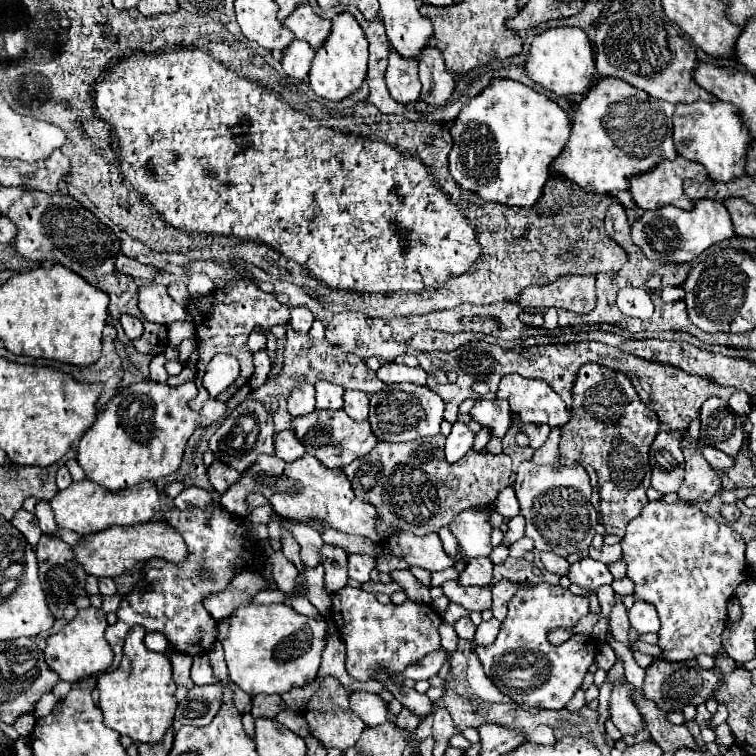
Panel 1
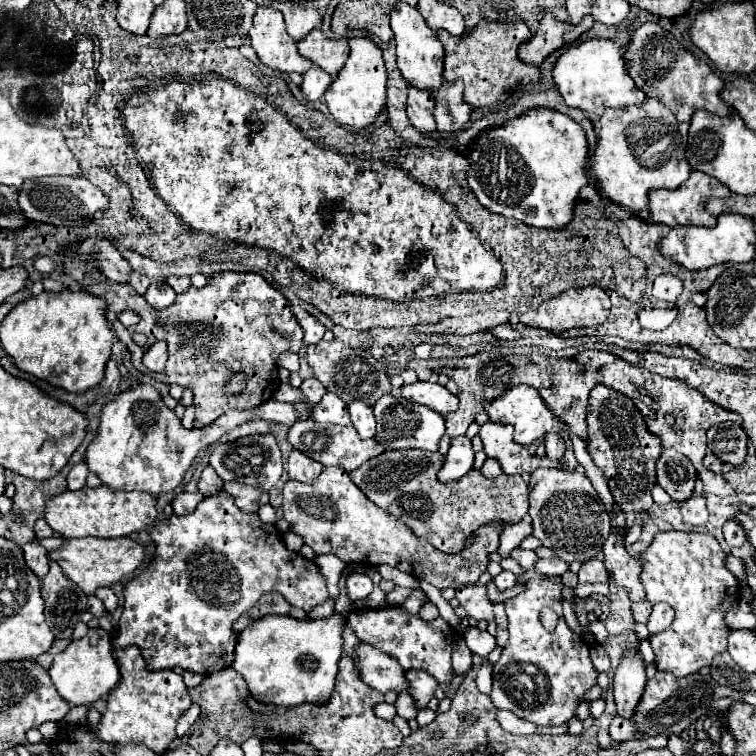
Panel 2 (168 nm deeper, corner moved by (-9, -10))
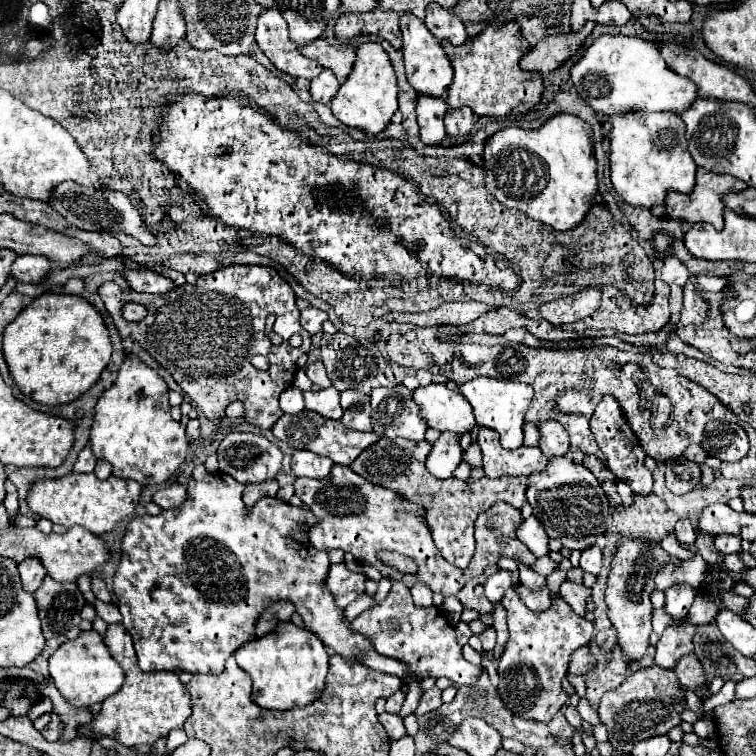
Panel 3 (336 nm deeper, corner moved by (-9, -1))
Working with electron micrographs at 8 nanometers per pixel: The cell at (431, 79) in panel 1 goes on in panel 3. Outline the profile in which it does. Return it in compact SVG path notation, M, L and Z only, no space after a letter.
M462 106L462 110L450 110L446 112L444 124L446 124L446 132L450 136L460 136L460 134L470 134L474 128L476 116L468 106Z

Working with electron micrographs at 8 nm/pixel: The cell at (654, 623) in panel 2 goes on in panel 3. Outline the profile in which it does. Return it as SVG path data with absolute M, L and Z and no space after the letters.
M680 584L664 590L664 594L666 594L666 604L664 604L666 614L672 618L684 618L694 602L694 590L686 584Z

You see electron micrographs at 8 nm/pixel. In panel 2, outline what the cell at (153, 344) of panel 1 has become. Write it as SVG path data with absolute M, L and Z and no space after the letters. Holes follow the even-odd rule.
M80 241L66 245L64 273L72 275L72 279L78 281L90 295L104 297L108 305L106 319L116 331L118 339L126 343L128 351L132 353L132 363L138 371L148 373L156 381L180 385L194 393L194 427L206 427L230 409L252 409L268 401L270 395L280 387L276 365L278 355L288 349L292 349L292 353L298 353L304 345L304 331L292 315L288 299L270 283L266 283L266 279L258 273L214 273L202 289L190 287L188 291L178 295L170 307L154 309L128 283L114 283L90 263L82 261L76 255L78 245ZM124 309L136 311L140 315L140 323L134 327L124 327L118 321L118 313ZM132 333L144 333L148 337L148 343L144 347L138 347L132 341ZM285 333L288 333L288 338L282 337ZM156 341L168 343L168 361L164 371L160 373L150 371L142 363L142 355ZM236 373L246 375L246 387L238 395L224 397L224 385Z

